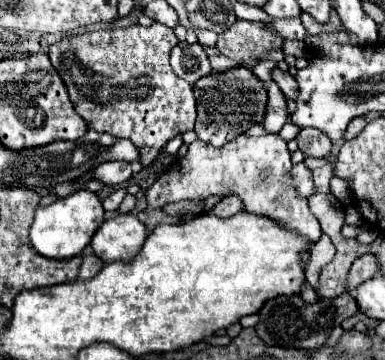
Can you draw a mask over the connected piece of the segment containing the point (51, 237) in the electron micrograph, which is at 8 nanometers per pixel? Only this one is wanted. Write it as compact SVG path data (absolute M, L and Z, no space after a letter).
M78 190L48 206L36 208L34 222L30 226L30 246L44 258L68 260L82 254L82 250L90 244L94 232L102 222L104 222L104 208L98 196L88 190Z

